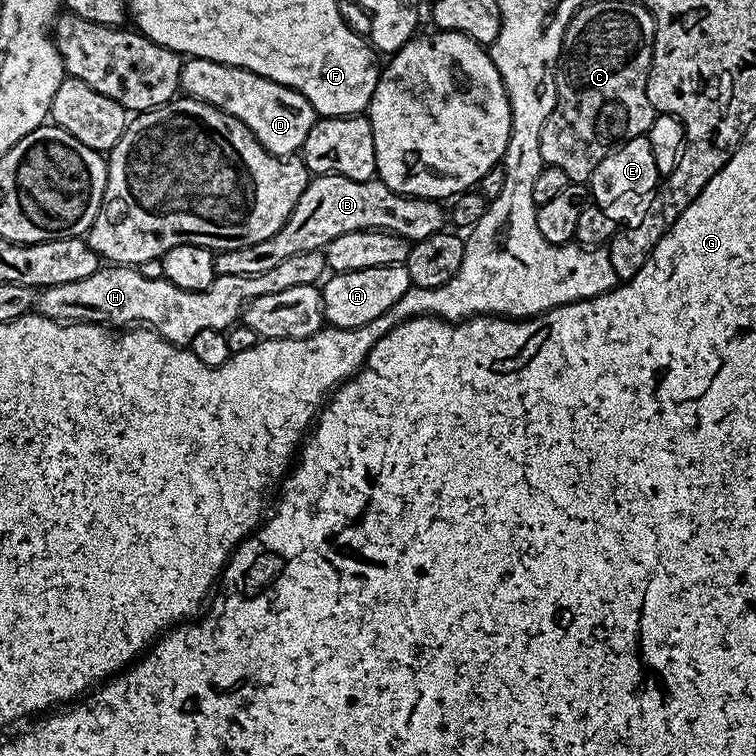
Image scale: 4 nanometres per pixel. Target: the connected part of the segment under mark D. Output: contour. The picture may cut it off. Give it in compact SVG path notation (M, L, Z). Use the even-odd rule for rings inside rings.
M188 58L181 63L180 92L238 118L238 122L262 142L264 149L275 156L296 156L304 147L306 134L310 134L318 119L307 98L293 88L245 68L219 64L206 58Z

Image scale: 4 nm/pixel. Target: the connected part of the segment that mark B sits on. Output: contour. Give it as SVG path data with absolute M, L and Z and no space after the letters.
M313 175L306 190L302 190L302 198L298 198L298 206L294 206L290 218L286 218L278 234L254 246L215 253L214 270L217 276L262 274L273 266L279 266L293 254L321 251L327 244L334 242L338 234L350 234L354 230L382 230L415 242L430 238L430 234L435 232L443 232L445 228L446 208L441 201L404 196L390 190L390 186L383 184L379 178L351 180L341 176Z

